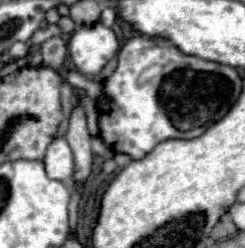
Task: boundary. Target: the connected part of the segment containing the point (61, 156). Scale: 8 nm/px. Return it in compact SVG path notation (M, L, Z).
M54 138L54 142L46 150L44 166L46 166L46 174L50 178L62 180L62 182L70 180L70 176L74 172L74 158L72 158L72 150L70 150L66 138Z

